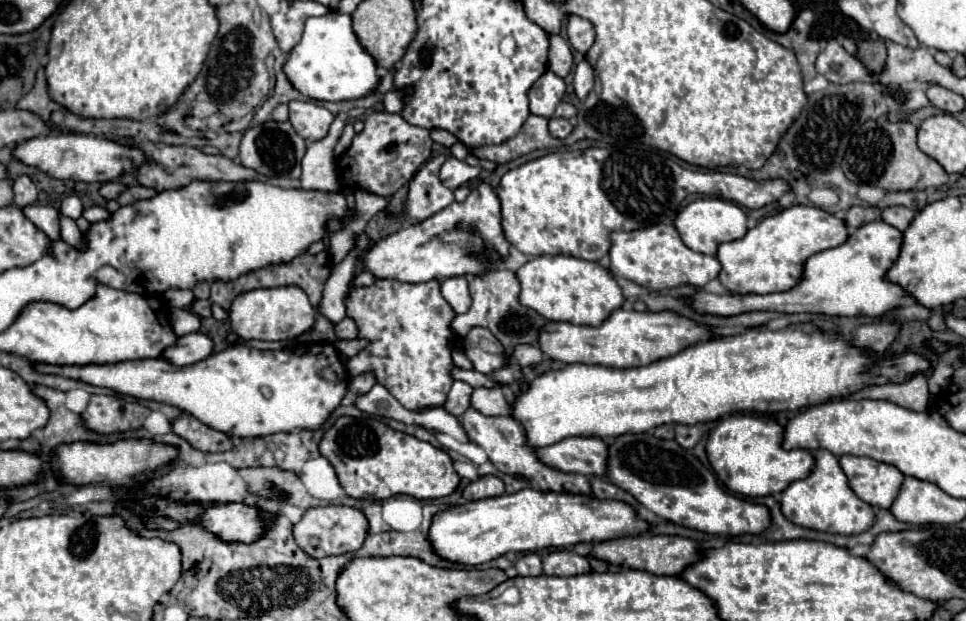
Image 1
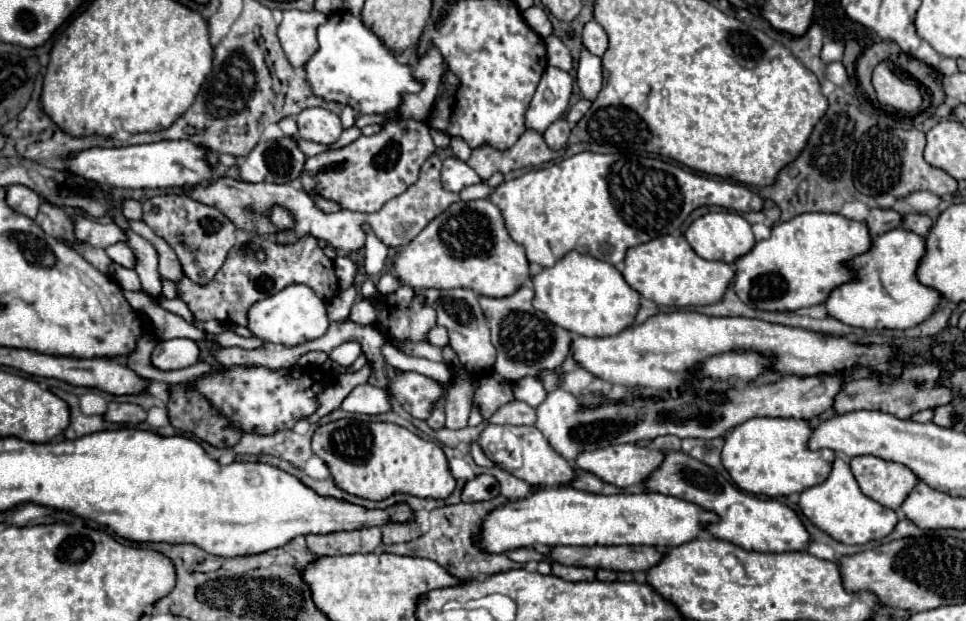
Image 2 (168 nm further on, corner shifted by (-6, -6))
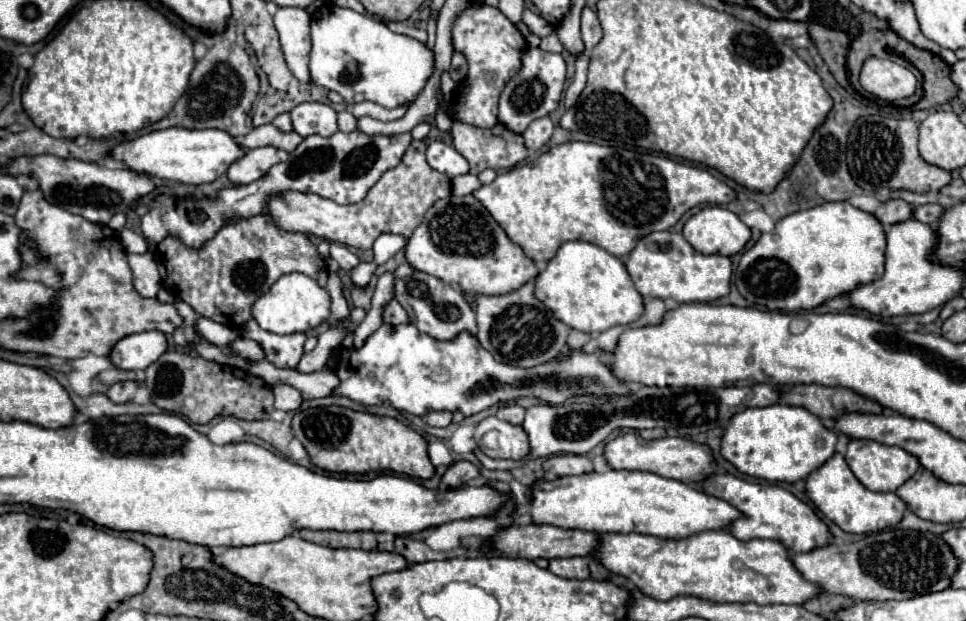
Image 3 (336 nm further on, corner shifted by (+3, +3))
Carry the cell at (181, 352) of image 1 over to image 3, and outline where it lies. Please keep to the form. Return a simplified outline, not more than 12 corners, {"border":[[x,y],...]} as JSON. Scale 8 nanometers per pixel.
{"border":[[159,330],[119,340],[111,362],[145,370],[167,352]]}

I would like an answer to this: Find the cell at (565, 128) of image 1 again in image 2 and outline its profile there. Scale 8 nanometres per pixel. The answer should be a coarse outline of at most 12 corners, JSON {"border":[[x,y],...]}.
{"border":[[566,119],[554,121],[544,131],[552,151],[566,147],[570,125]]}

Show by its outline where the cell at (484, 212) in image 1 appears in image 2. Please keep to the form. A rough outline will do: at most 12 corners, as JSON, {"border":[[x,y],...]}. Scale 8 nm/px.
{"border":[[490,199],[458,201],[394,257],[420,291],[508,297],[530,279]]}

